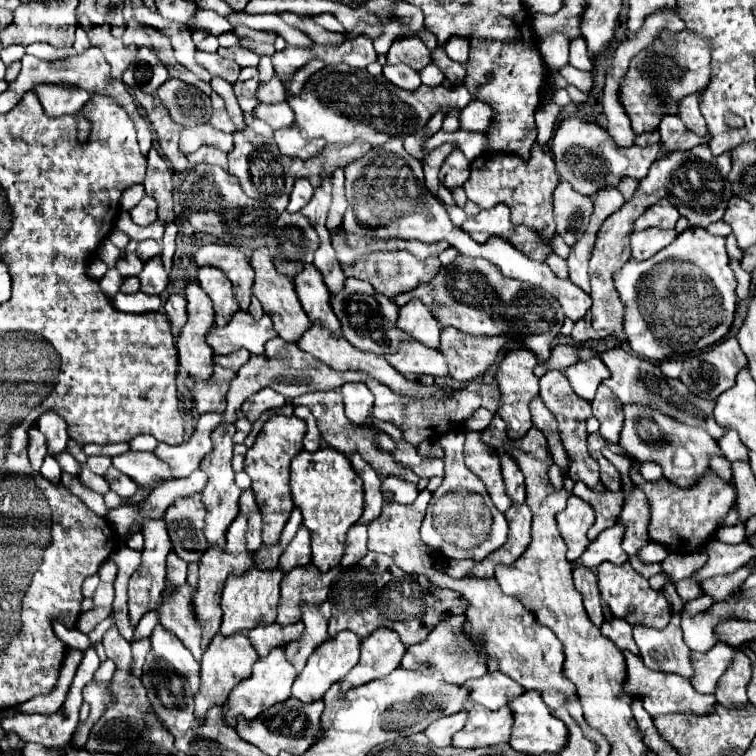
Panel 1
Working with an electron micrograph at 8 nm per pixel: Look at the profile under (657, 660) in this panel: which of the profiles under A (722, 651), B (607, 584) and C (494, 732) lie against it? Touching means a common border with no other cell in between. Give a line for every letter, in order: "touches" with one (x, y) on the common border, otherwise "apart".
A: touches (691, 665)
B: touches (653, 627)
C: apart

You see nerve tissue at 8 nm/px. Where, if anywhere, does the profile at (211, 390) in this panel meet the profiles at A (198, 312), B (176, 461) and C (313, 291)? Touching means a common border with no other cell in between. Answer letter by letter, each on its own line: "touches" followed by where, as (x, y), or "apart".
A: touches (208, 378)
B: touches (213, 412)
C: apart

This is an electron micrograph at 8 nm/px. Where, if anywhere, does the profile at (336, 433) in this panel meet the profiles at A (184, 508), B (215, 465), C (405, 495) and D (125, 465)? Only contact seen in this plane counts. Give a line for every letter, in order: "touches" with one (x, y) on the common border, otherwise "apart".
A: apart
B: apart
C: touches (393, 475)
D: apart

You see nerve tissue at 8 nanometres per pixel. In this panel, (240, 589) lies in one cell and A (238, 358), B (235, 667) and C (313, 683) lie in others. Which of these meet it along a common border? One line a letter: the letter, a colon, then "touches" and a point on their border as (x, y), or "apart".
A: apart
B: touches (231, 635)
C: apart

